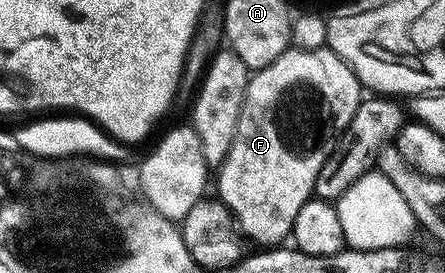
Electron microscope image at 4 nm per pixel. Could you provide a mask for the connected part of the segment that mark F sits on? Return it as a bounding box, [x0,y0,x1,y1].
[217,47,361,245]

